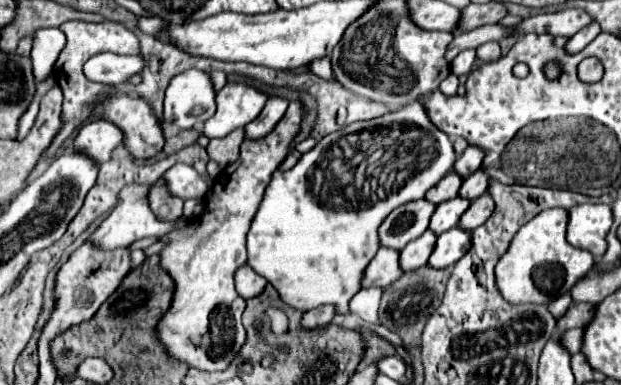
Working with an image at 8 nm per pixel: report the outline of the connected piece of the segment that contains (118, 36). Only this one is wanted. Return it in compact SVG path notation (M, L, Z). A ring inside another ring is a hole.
M69 20L65 24L59 26L65 36L67 36L67 44L65 48L61 50L59 54L59 60L55 64L55 78L57 78L57 84L61 86L63 90L63 96L65 96L65 102L63 102L63 130L57 134L57 138L53 140L51 148L43 154L43 158L47 156L53 156L61 142L71 136L71 132L81 126L85 120L89 120L91 112L97 108L97 102L101 98L103 92L115 92L115 88L109 88L109 86L97 86L95 82L87 80L85 74L83 74L83 64L99 54L99 52L115 52L115 54L127 54L125 48L129 48L129 54L139 54L139 42L135 38L133 32L129 32L123 24L115 24L115 22L101 22L101 24L93 24L93 22L83 22L83 20ZM115 48L115 50L113 50ZM123 48L123 50L121 50Z

